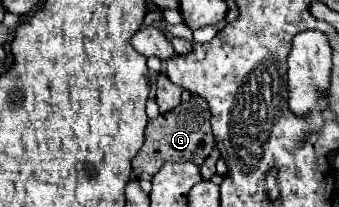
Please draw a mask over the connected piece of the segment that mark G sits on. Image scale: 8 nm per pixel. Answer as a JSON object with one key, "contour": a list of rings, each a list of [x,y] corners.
{"contour":[[[193,95],[187,103],[181,103],[171,113],[159,115],[157,119],[147,123],[145,143],[143,143],[141,151],[131,161],[133,175],[137,179],[151,181],[151,177],[165,163],[191,161],[197,167],[201,167],[203,161],[207,159],[207,155],[211,153],[211,149],[215,149],[215,139],[213,139],[213,133],[211,133],[211,111],[209,111],[209,105],[207,105],[207,101],[203,97]]]}

